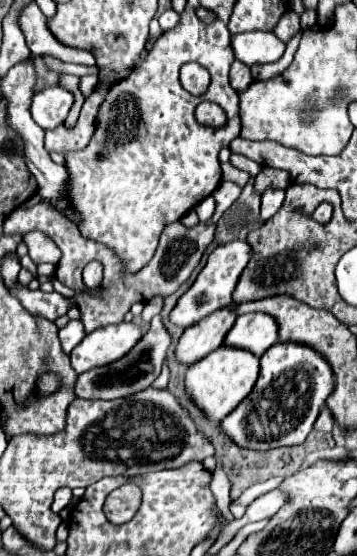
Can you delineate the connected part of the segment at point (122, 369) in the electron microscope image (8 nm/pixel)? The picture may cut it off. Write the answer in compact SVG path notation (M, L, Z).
M155 315L151 319L151 329L135 345L135 349L129 351L123 359L119 359L111 365L99 367L99 369L91 369L91 371L77 377L75 387L73 387L75 397L81 397L81 399L119 399L119 397L129 397L133 393L147 389L159 377L161 363L163 363L163 357L165 357L169 345L171 345L171 335L163 325L161 315Z

